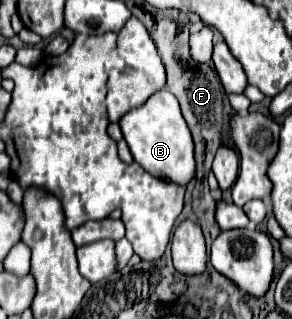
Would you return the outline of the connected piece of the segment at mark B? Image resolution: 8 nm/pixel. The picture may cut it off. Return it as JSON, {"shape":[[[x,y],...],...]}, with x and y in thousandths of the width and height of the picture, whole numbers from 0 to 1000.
{"shape":[[[572,279],[531,292],[490,335],[442,348],[414,379],[421,429],[455,480],[455,498],[503,530],[524,555],[558,567],[599,567],[606,580],[640,586],[668,561],[668,455],[654,411],[620,361],[613,317]]]}

